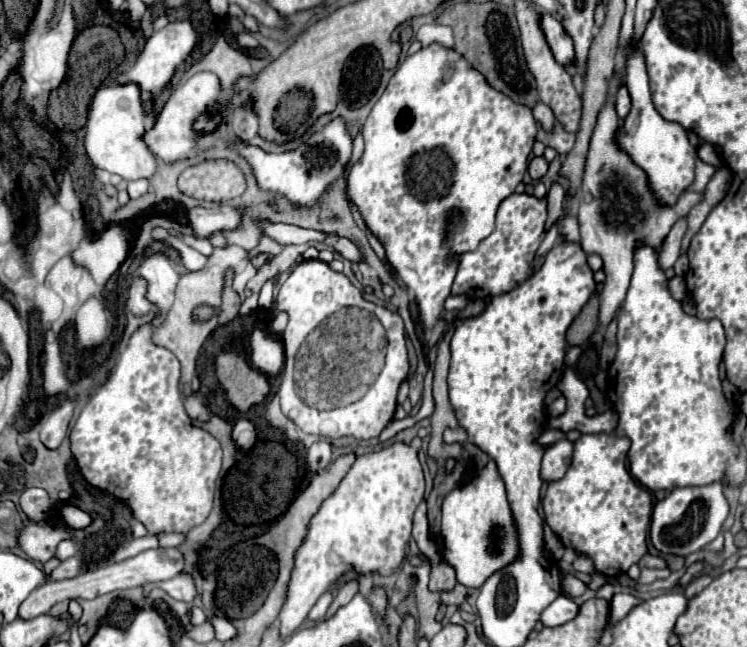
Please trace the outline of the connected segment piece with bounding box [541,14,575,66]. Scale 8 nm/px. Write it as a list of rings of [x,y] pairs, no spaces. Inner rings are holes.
[[[543,14],[541,20],[541,28],[545,32],[545,38],[553,50],[553,56],[559,64],[569,66],[575,64],[575,52],[573,52],[573,40],[569,38],[569,34],[565,32],[565,28],[561,26],[561,22],[549,14]]]

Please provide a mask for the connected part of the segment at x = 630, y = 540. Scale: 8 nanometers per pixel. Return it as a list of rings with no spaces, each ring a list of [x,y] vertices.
[[[583,434],[575,442],[573,462],[567,474],[559,482],[549,482],[547,494],[543,500],[545,522],[559,536],[565,548],[573,548],[579,554],[585,554],[593,560],[595,570],[603,576],[617,576],[629,570],[631,564],[637,564],[639,558],[647,552],[647,528],[651,522],[651,492],[635,482],[635,478],[625,468],[629,440],[617,438],[611,434]]]

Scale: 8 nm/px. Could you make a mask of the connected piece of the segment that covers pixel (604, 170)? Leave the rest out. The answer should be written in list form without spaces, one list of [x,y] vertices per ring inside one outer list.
[[[609,100],[605,108],[599,112],[597,126],[591,136],[583,184],[579,192],[579,230],[581,230],[581,246],[587,254],[595,252],[603,260],[603,270],[607,274],[603,292],[601,292],[601,314],[599,320],[603,326],[611,322],[619,304],[625,300],[625,292],[629,288],[631,272],[633,272],[633,246],[637,240],[645,240],[649,246],[661,248],[663,238],[671,230],[671,226],[687,216],[687,212],[703,200],[703,192],[683,192],[675,206],[661,208],[657,206],[649,186],[645,172],[635,166],[625,152],[621,152],[615,144],[615,132],[619,128],[619,116],[615,114],[615,106]]]

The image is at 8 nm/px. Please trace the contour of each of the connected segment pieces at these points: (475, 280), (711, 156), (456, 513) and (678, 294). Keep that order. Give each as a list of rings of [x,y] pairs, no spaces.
[[[511,194],[497,212],[497,228],[495,232],[485,238],[477,250],[467,252],[463,256],[459,256],[459,272],[455,276],[453,282],[453,294],[467,294],[471,300],[489,300],[501,292],[509,292],[513,290],[517,284],[525,282],[531,276],[531,262],[533,256],[545,236],[545,218],[547,218],[547,200],[537,200],[535,196],[527,196],[527,194]]]
[[[702,143],[698,148],[697,154],[701,160],[715,167],[721,164],[721,157],[711,144]]]
[[[489,462],[483,470],[479,470],[467,484],[457,486],[447,494],[441,508],[441,540],[445,546],[445,560],[455,568],[457,582],[467,588],[479,588],[483,582],[497,570],[505,568],[517,558],[519,544],[517,544],[517,530],[511,516],[511,508],[507,502],[505,484],[497,472],[495,462]]]
[[[675,276],[671,282],[669,282],[669,290],[673,294],[673,298],[677,301],[684,301],[687,296],[687,288],[683,277]]]

